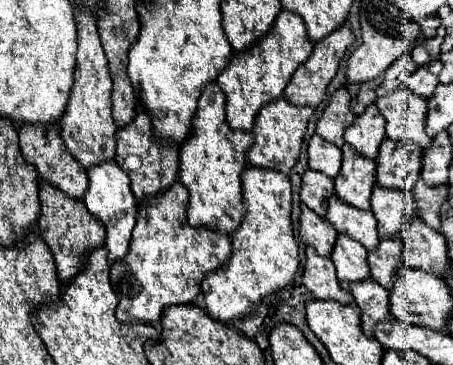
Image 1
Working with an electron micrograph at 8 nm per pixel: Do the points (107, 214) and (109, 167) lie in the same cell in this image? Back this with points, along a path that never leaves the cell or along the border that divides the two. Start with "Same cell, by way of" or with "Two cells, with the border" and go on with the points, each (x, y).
Same cell, by way of (115, 189)

